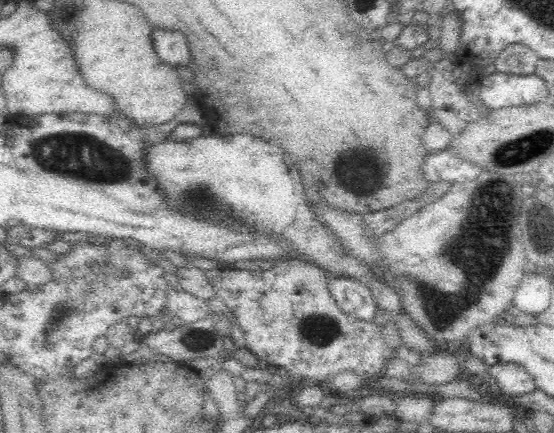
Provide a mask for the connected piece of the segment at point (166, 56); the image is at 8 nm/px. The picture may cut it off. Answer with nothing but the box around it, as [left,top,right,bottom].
[151,28,193,65]

